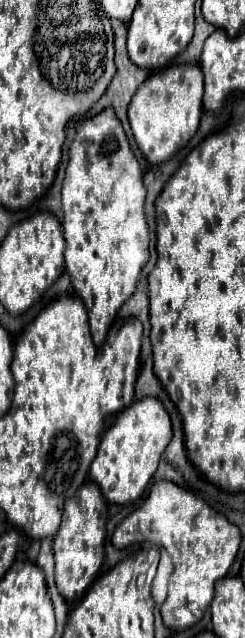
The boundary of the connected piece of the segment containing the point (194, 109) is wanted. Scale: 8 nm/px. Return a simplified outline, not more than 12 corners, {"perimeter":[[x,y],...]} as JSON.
{"perimeter":[[202,69],[156,71],[128,117],[148,163],[188,145],[200,123]]}

